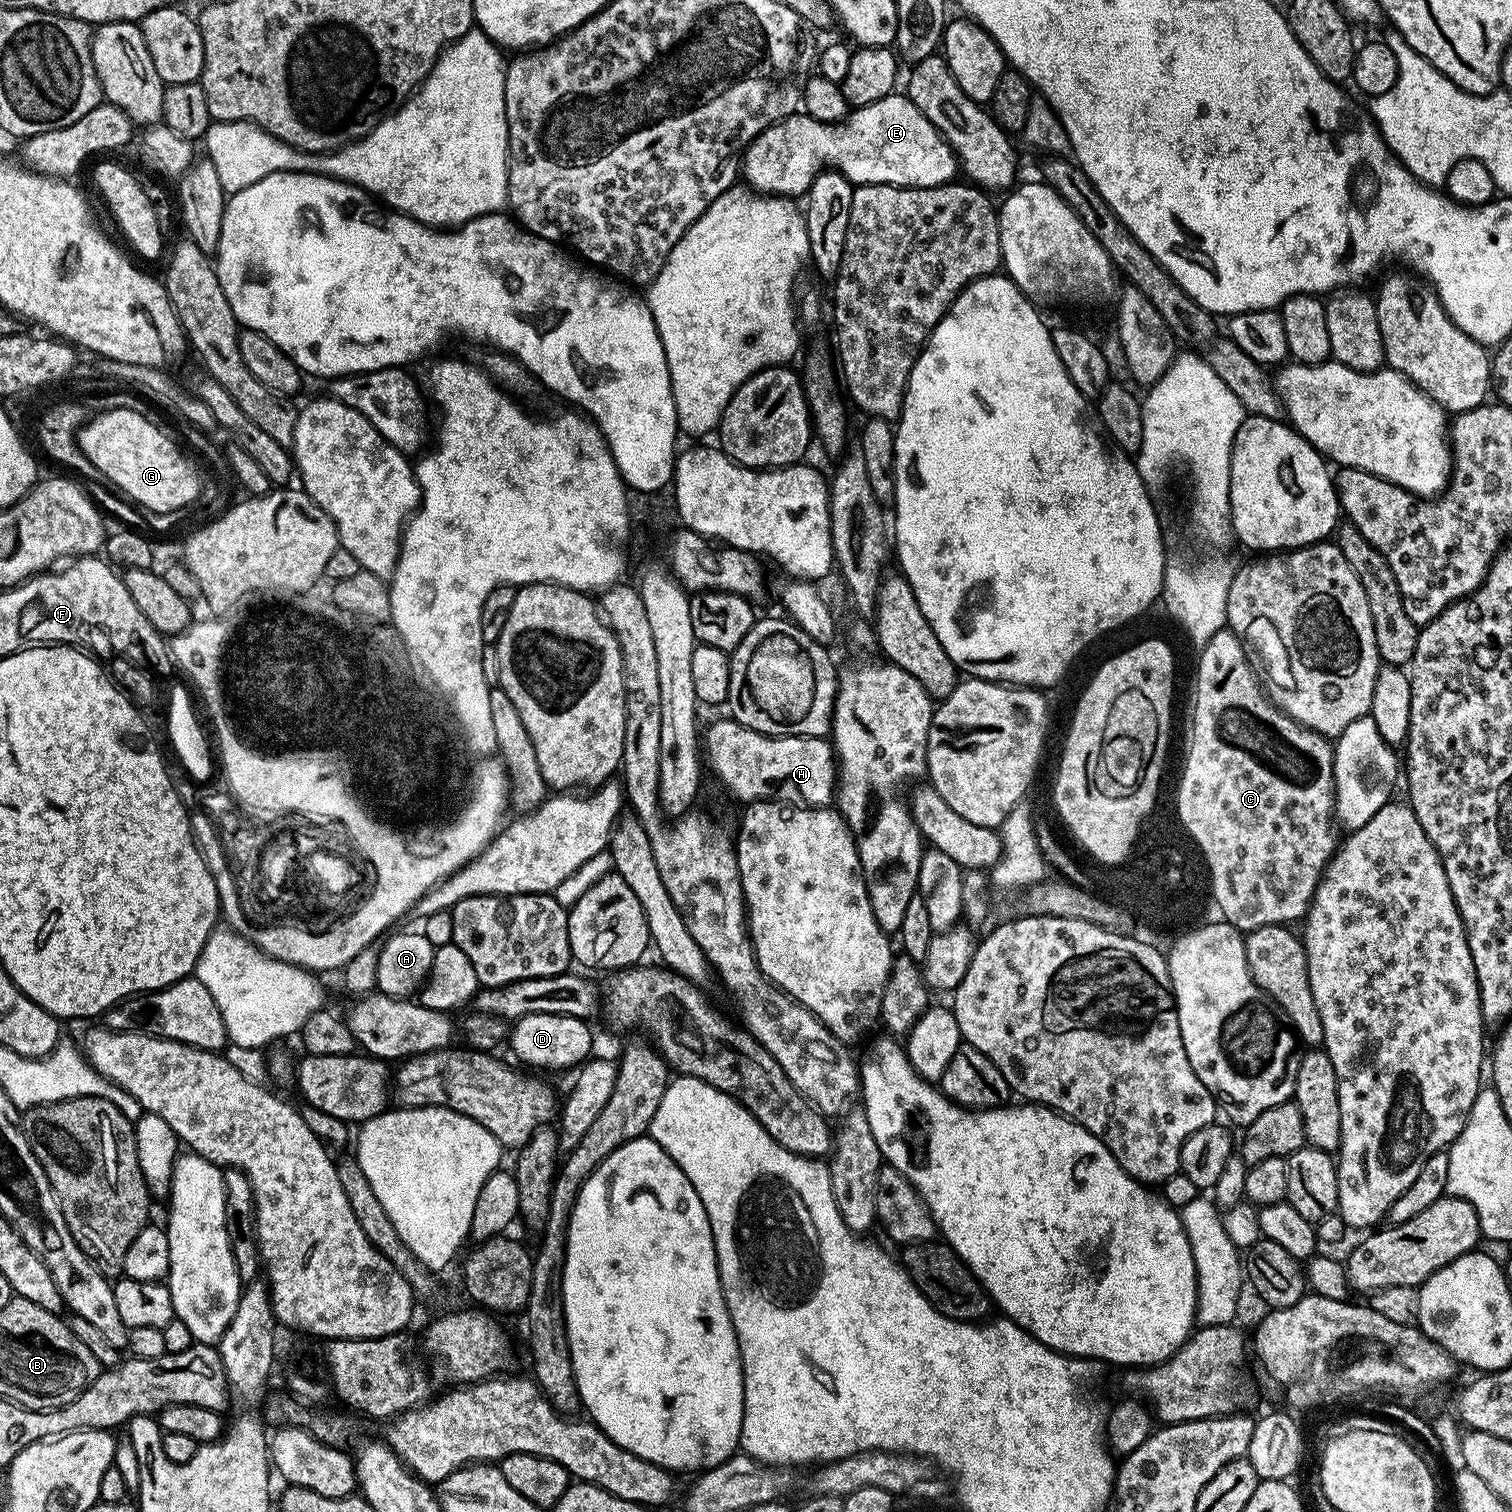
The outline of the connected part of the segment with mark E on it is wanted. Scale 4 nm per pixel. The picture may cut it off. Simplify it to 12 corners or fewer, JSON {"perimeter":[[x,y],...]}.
{"perimeter":[[907,95],[836,124],[793,114],[751,141],[745,183],[800,198],[955,181],[955,152]]}

